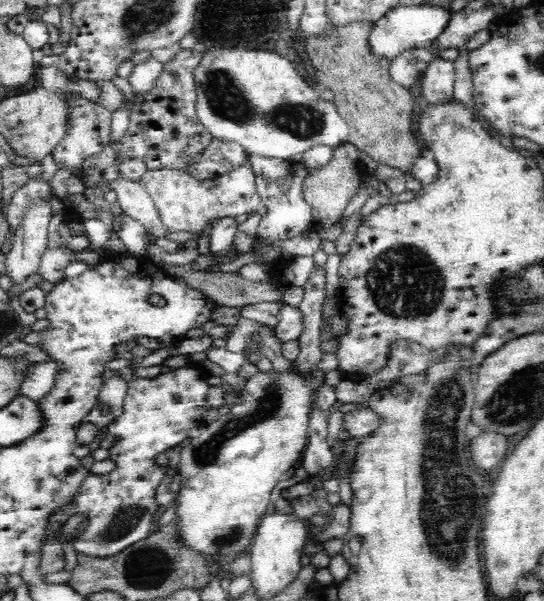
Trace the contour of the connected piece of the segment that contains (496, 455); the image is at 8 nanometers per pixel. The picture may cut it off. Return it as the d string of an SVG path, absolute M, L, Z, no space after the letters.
M482 432L470 440L470 448L475 467L489 472L505 458L508 438L496 432Z

